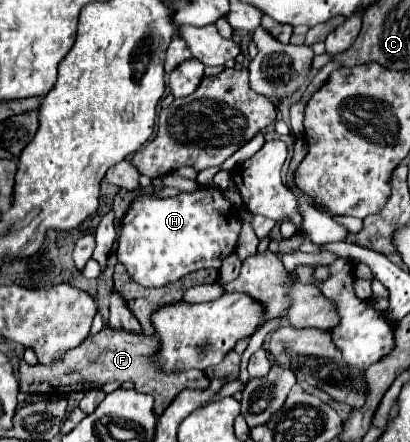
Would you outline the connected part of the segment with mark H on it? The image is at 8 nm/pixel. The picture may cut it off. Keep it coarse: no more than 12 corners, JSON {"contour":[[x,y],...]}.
{"contour":[[215,187],[135,197],[117,257],[139,285],[219,269],[241,217]]}

